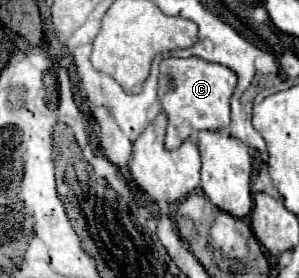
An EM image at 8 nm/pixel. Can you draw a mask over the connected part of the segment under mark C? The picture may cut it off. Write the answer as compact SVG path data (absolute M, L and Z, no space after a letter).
M167 57L161 61L159 73L159 101L167 115L167 137L165 147L177 149L193 131L219 131L229 127L229 99L235 91L237 75L217 63L201 61L199 57L177 59Z

